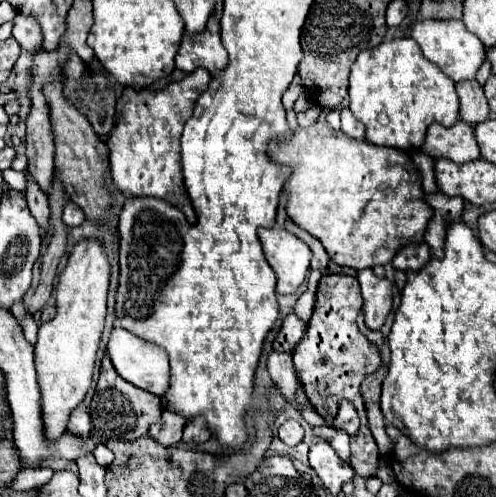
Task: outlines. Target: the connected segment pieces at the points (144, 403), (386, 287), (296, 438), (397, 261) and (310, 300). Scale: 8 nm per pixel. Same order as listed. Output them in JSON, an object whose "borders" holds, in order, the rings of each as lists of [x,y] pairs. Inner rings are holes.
{"borders":[[[[105,356],[101,360],[101,374],[99,374],[99,382],[97,382],[97,390],[93,394],[91,400],[91,418],[93,418],[93,426],[95,426],[95,434],[103,440],[109,438],[119,438],[119,440],[135,440],[147,434],[149,426],[153,422],[157,422],[157,418],[161,416],[161,404],[159,404],[159,396],[153,396],[125,380],[121,380],[121,376],[113,370],[109,358]]],[[[359,270],[357,280],[363,294],[363,314],[365,326],[369,330],[379,330],[393,306],[391,282],[387,278],[377,278],[373,270]]],[[[285,420],[279,426],[279,438],[287,444],[287,446],[297,446],[303,440],[303,426],[299,420]]],[[[425,242],[409,244],[409,246],[403,246],[403,250],[399,250],[395,254],[393,266],[397,270],[419,270],[429,258],[431,258],[431,254],[429,254],[429,246],[425,246]]],[[[301,296],[297,300],[297,306],[295,306],[295,314],[301,318],[301,320],[309,320],[311,318],[311,312],[313,312],[313,304],[315,304],[315,296]]]]}

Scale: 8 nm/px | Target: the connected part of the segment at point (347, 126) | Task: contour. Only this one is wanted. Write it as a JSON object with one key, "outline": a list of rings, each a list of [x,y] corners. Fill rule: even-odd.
{"outline":[[[347,104],[341,108],[341,130],[353,140],[365,140],[365,126],[353,118]]]}

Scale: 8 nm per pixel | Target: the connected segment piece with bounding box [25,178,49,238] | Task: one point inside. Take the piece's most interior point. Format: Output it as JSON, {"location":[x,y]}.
{"location":[37,201]}

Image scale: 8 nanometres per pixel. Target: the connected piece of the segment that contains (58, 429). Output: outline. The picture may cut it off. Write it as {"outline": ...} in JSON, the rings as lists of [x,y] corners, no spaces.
{"outline":[[[83,238],[75,242],[67,266],[57,284],[57,314],[53,320],[39,326],[35,344],[37,380],[41,382],[41,406],[45,410],[45,430],[57,438],[65,432],[69,414],[85,398],[91,386],[95,354],[103,334],[105,302],[109,290],[111,266],[107,260],[105,244],[99,240]]]}

